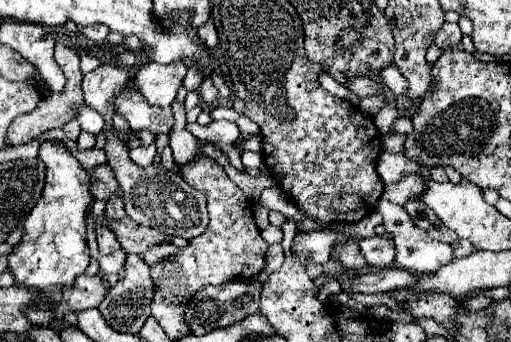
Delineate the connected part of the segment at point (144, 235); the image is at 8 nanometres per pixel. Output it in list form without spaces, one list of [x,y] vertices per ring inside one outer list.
[[[116,220],[110,224],[110,230],[116,234],[116,238],[122,242],[122,250],[126,254],[144,254],[148,248],[156,244],[166,244],[170,238],[154,228],[138,226],[134,220]]]

